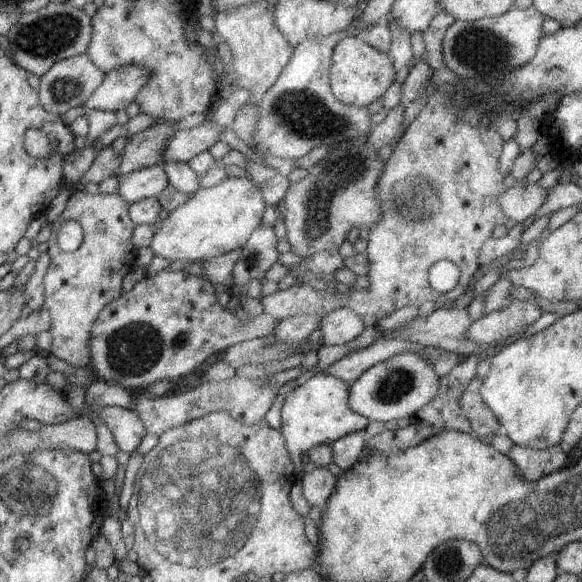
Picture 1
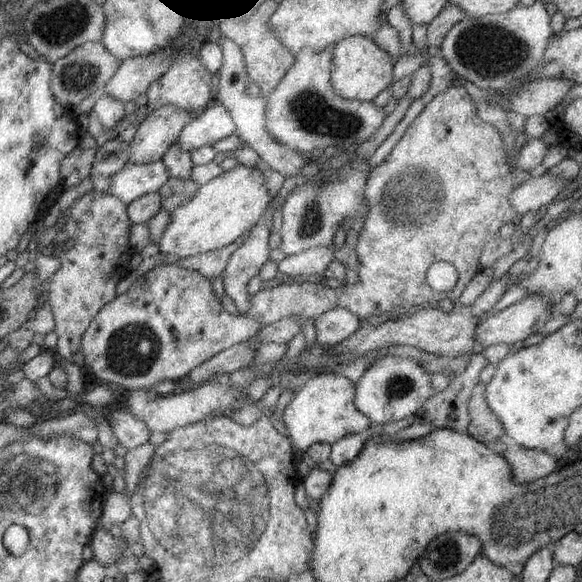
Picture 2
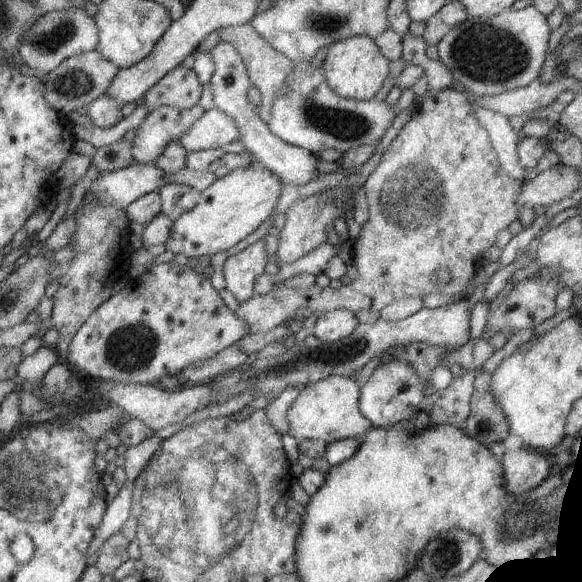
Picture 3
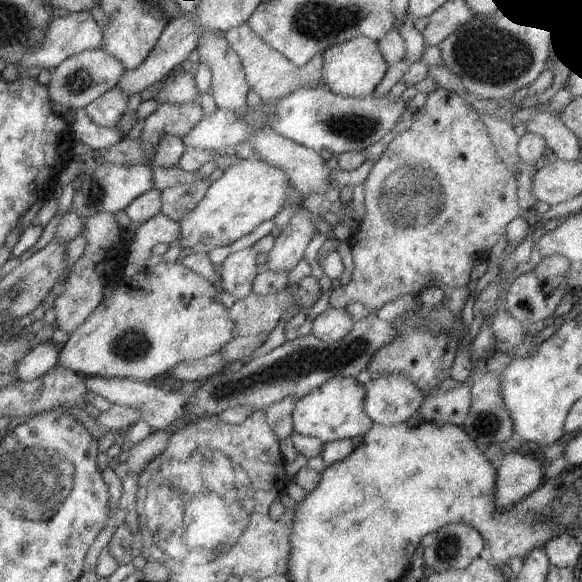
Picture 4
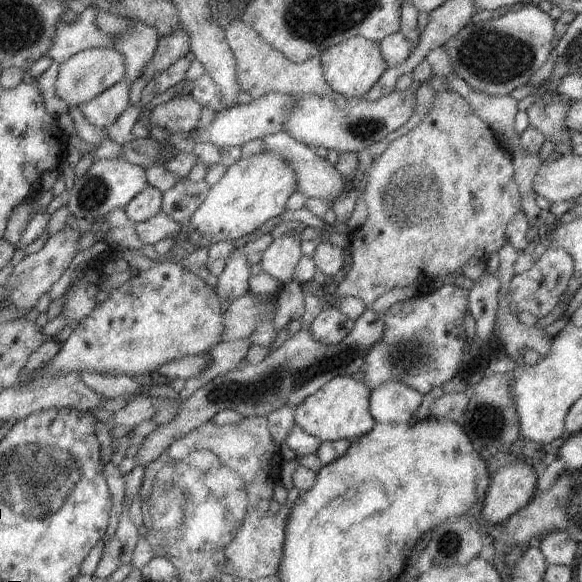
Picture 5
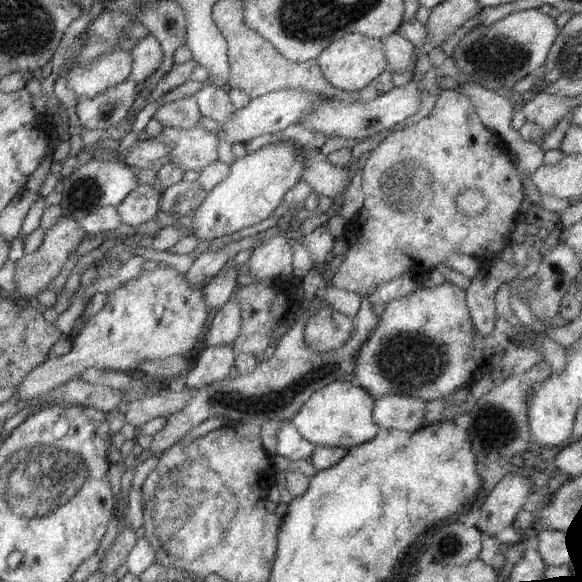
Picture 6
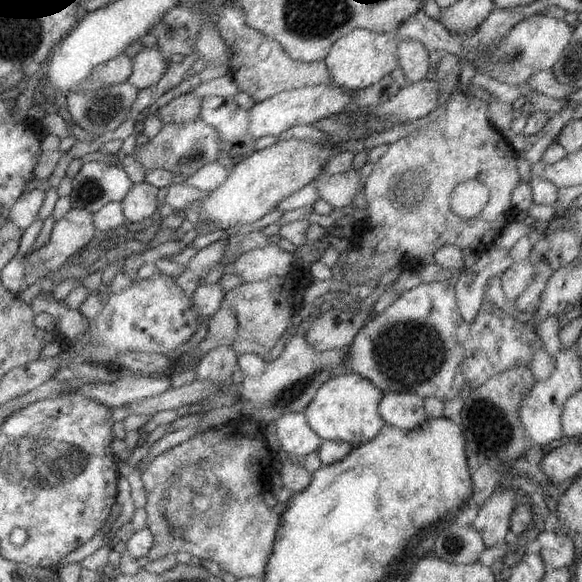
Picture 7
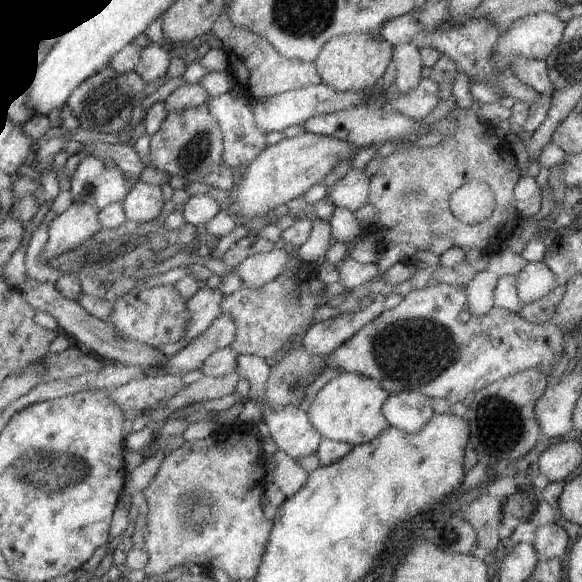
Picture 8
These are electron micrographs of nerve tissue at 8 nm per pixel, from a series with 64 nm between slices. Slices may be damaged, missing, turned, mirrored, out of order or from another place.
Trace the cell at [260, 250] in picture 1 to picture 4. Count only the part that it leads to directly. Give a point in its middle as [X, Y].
[239, 269]

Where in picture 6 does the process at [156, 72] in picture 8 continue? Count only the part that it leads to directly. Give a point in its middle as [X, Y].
[147, 56]

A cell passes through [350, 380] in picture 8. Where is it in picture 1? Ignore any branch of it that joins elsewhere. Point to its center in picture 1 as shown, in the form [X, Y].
[318, 413]

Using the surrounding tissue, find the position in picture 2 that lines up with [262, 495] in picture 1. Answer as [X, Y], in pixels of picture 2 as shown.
[271, 496]

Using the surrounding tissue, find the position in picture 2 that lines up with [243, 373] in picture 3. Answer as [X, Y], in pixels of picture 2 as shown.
[240, 376]

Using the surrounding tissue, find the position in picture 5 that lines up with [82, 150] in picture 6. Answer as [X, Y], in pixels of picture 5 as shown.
[86, 148]

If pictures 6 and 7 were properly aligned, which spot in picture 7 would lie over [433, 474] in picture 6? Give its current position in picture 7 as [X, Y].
[433, 473]

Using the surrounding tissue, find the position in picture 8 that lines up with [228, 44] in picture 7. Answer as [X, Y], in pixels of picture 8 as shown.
[222, 37]

